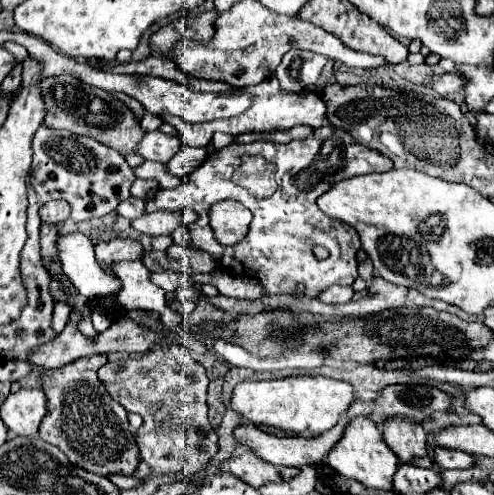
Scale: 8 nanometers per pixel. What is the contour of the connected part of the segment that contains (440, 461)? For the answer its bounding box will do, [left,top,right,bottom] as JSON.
[433,447,475,469]

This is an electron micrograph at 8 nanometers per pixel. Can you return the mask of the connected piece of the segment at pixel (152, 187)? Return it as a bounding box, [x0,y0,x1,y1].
[131,179,159,199]

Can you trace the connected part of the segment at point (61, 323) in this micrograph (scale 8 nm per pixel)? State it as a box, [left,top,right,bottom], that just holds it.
[51,303,69,335]

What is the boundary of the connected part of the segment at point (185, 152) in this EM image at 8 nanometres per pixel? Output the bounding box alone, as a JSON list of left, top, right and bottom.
[167,145,207,177]

